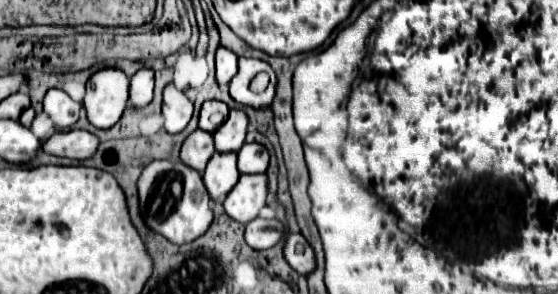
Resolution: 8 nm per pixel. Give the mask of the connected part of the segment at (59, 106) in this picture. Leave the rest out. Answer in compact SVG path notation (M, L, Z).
M60 88L48 90L48 94L44 98L44 112L50 114L50 118L56 122L56 126L60 126L62 130L76 124L76 120L80 116L80 108L82 106L78 102L74 102Z

